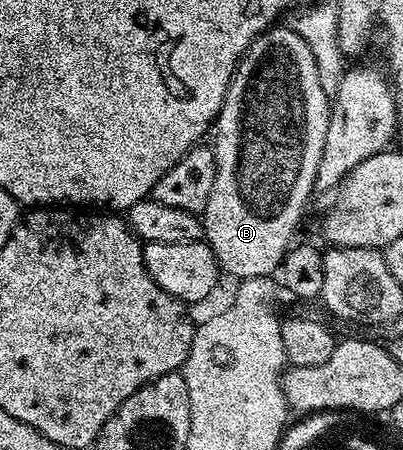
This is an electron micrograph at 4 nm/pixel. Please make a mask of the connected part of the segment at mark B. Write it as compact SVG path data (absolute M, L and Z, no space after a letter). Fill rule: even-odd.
M273 26L267 32L262 33L246 51L244 57L238 62L238 66L232 75L230 86L226 90L226 98L222 102L220 115L216 117L214 136L216 132L216 173L214 174L214 190L210 190L210 202L206 202L206 210L202 214L204 226L203 239L214 250L214 258L219 262L221 269L237 281L258 278L259 276L272 276L284 261L284 256L294 243L292 235L304 216L304 207L308 204L312 192L316 188L316 175L318 174L318 162L322 162L322 146L326 146L326 130L328 129L328 114L330 111L330 98L323 93L322 85L318 80L318 69L314 62L313 51L306 44L304 38L291 26Z

